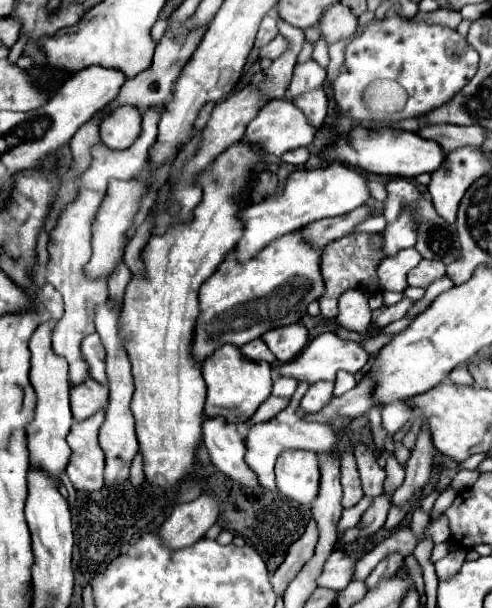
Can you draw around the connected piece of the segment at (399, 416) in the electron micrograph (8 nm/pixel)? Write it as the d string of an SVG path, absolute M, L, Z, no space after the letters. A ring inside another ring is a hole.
M392 402L382 410L382 424L388 432L388 440L386 440L386 450L388 452L394 452L394 440L392 440L394 432L400 430L402 424L414 414L416 414L416 410L410 408L406 402Z

